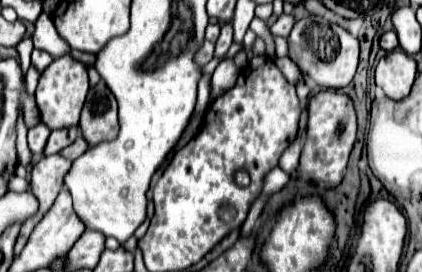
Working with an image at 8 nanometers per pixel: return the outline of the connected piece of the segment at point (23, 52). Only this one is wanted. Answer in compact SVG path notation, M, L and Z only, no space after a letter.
M26 35L18 45L16 45L16 51L18 51L18 61L20 61L20 67L22 67L22 73L28 71L30 67L30 53L32 53L34 45L30 41L30 35Z

